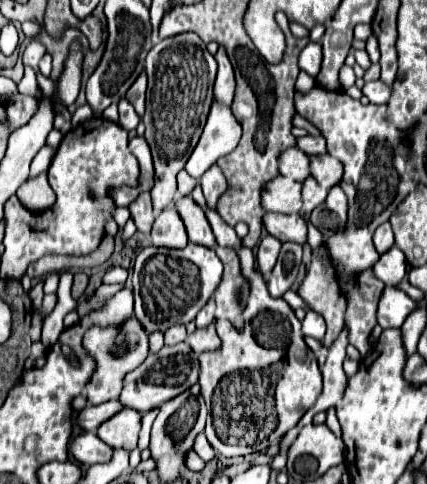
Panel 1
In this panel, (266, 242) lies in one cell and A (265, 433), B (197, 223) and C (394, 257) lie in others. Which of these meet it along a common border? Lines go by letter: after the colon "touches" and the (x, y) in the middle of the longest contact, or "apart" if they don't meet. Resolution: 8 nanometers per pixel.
A: touches (257, 267)
B: apart
C: apart

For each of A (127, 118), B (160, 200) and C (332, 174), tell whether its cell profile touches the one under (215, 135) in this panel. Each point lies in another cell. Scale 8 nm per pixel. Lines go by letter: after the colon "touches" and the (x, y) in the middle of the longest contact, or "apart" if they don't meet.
A: apart
B: touches (200, 134)
C: apart

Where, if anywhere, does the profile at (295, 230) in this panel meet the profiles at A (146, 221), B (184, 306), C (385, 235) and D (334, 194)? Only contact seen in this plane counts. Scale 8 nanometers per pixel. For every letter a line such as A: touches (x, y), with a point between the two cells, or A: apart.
A: apart
B: apart
C: apart
D: apart

